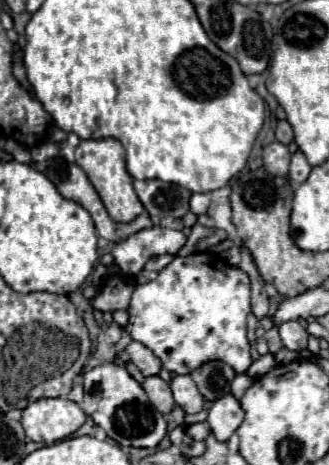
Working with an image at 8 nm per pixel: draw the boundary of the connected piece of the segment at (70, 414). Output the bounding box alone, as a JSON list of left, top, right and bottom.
[23,399,85,443]

